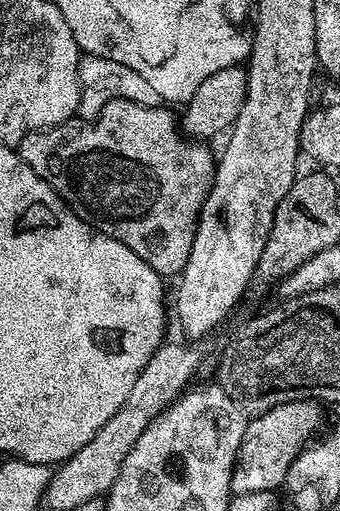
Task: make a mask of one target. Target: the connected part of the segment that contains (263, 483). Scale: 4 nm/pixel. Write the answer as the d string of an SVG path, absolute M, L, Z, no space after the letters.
M295 400L251 417L245 425L243 440L236 455L235 466L232 468L233 495L274 492L281 489L299 450L317 435L316 430L322 422L321 408L323 407L319 401Z

